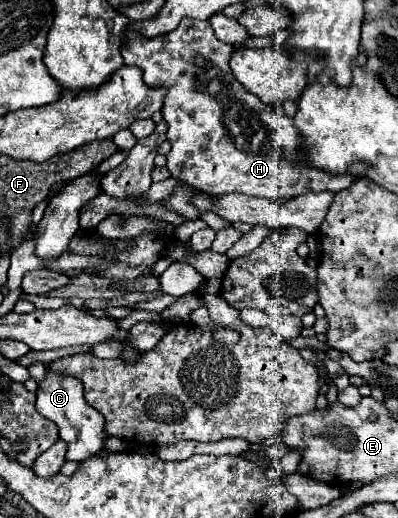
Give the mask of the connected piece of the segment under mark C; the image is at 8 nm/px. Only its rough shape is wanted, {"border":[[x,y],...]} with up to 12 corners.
{"border":[[47,370],[37,410],[57,424],[67,460],[103,448],[105,418],[77,378]]}

